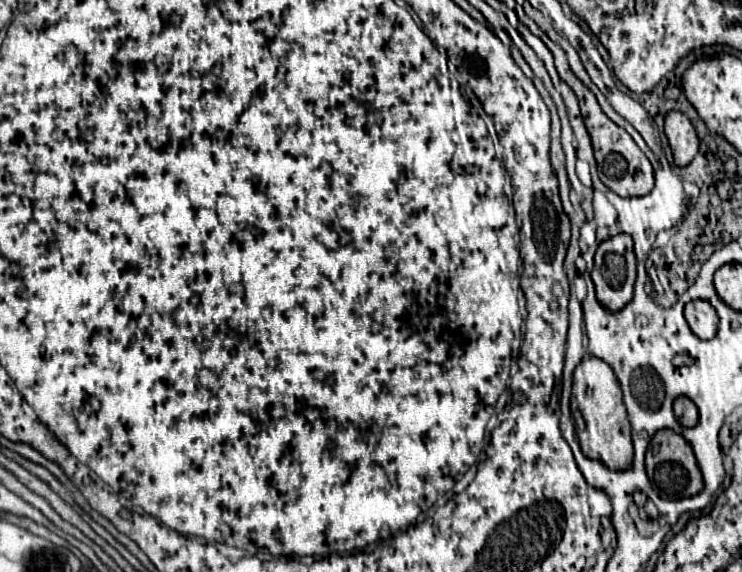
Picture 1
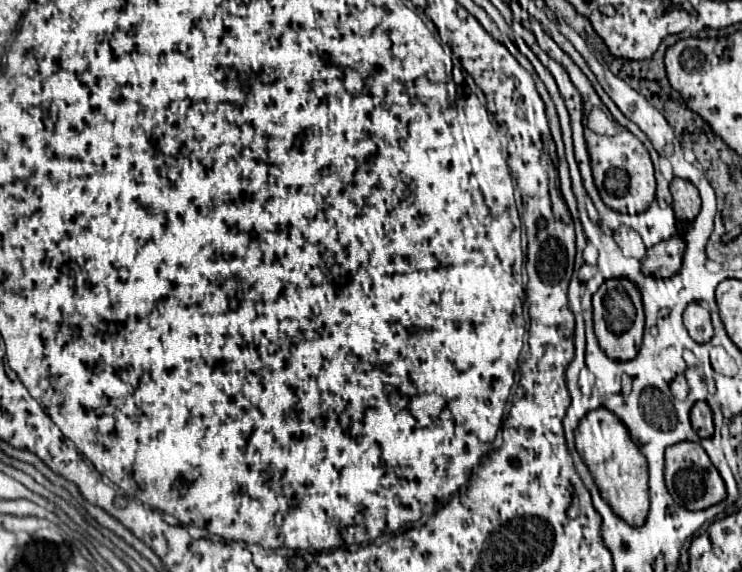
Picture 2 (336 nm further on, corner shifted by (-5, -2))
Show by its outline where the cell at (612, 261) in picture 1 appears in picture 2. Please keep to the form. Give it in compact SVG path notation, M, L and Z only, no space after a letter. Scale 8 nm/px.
M607 281L595 295L593 295L593 323L597 341L605 355L613 361L631 361L641 347L643 337L643 305L637 287L631 281Z

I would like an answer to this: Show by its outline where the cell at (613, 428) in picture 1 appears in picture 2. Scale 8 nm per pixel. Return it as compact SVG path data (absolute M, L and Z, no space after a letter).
M599 407L587 413L575 429L575 447L585 465L589 467L603 501L621 517L627 525L645 525L649 511L649 487L647 487L647 461L629 437L625 425L607 409Z

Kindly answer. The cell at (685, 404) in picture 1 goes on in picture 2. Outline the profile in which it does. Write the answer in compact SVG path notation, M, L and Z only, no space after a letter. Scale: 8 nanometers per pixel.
M697 401L691 409L691 423L699 437L711 437L713 435L713 413L705 401Z

